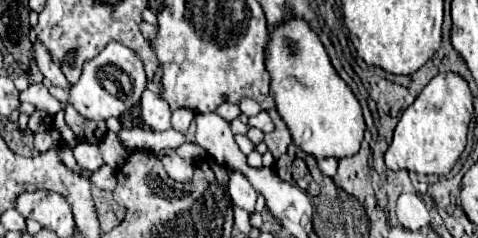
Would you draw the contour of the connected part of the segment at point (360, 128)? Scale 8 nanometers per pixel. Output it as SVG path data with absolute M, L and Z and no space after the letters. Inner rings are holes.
M292 19L270 31L266 67L272 77L270 93L274 93L278 113L302 151L314 155L318 161L328 157L344 159L358 153L366 131L360 103L334 71L324 45L306 21Z

